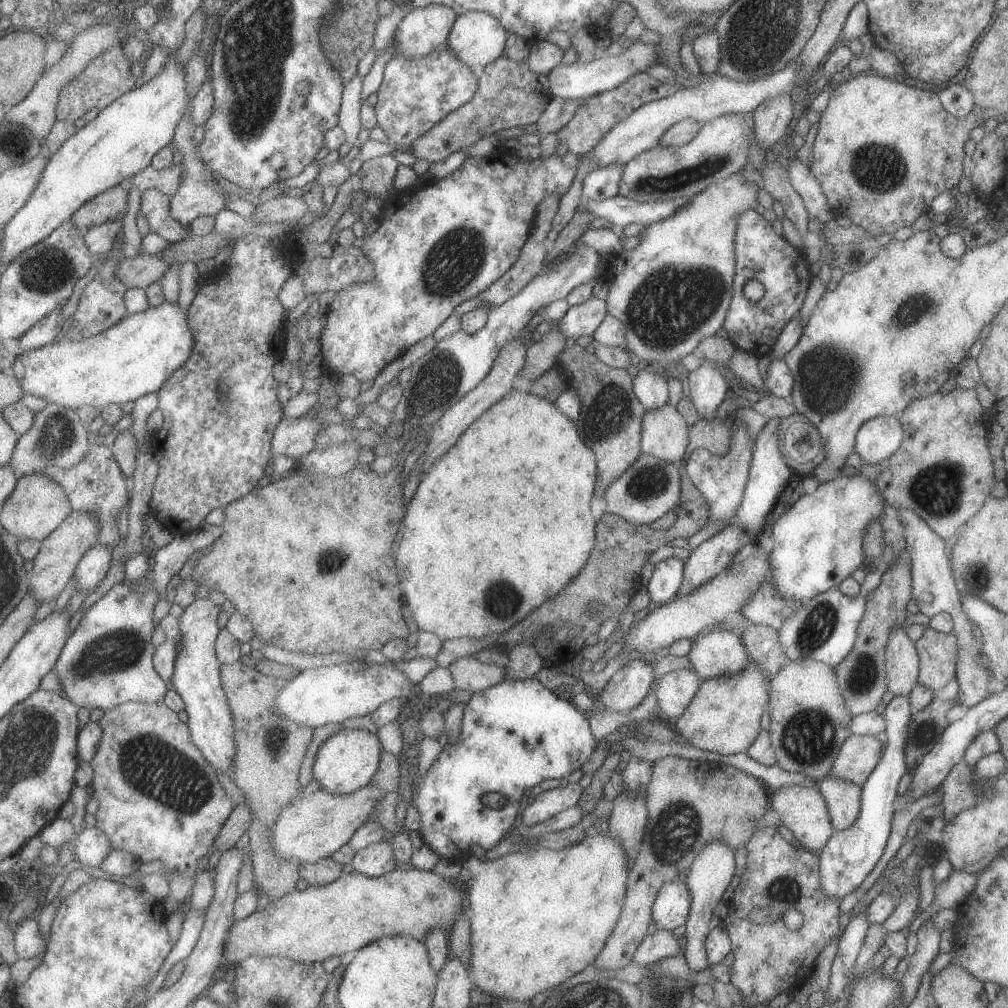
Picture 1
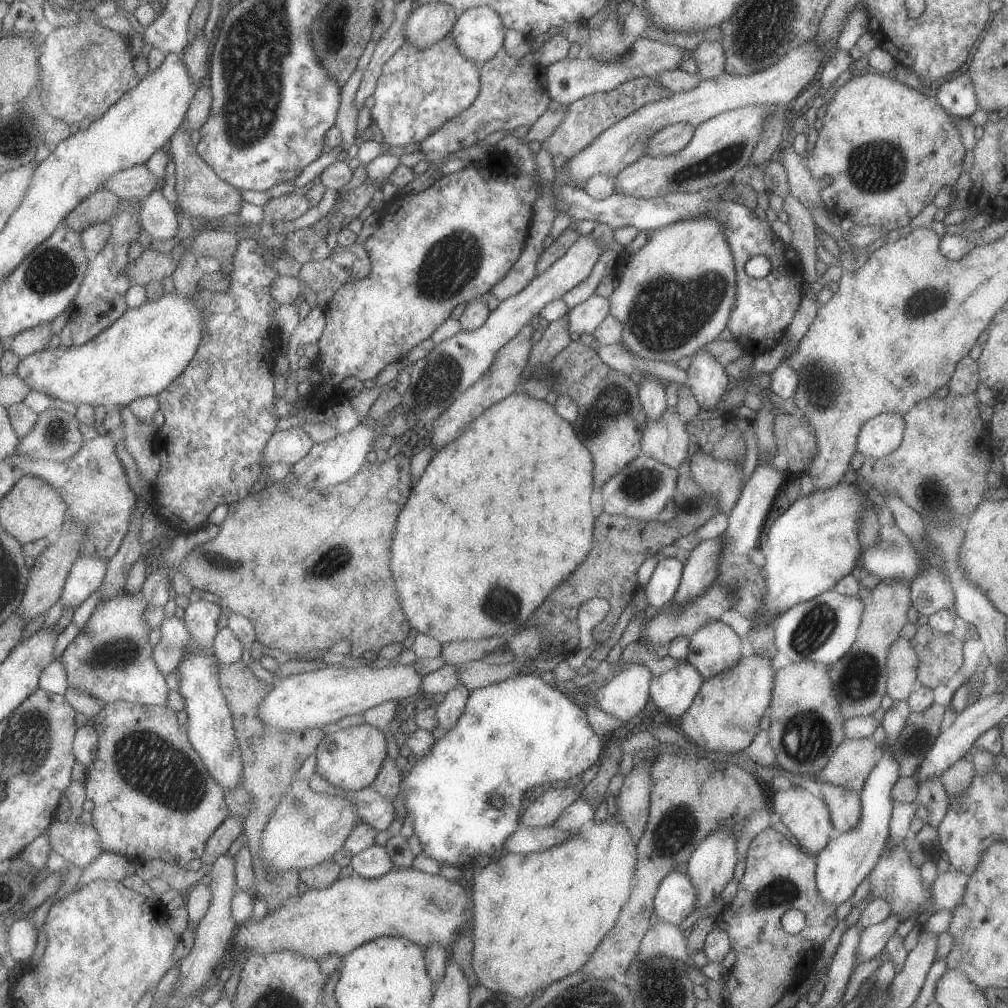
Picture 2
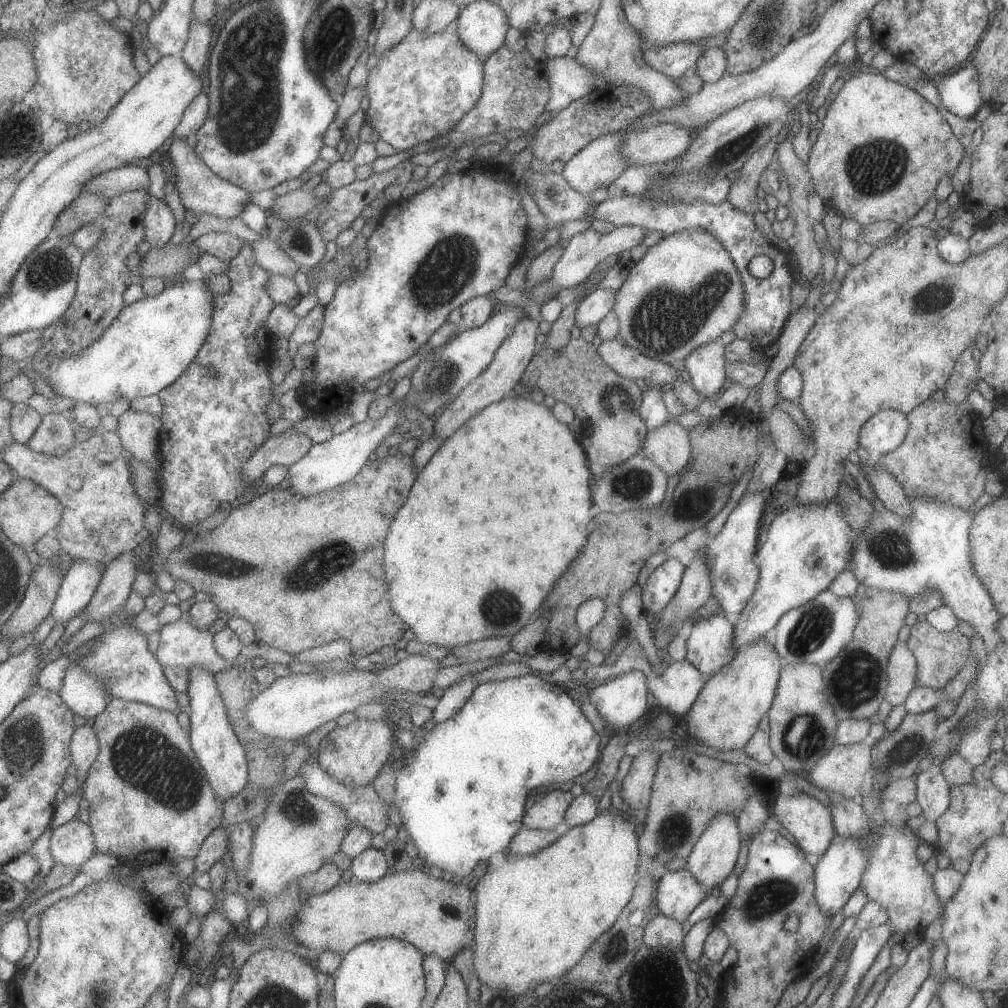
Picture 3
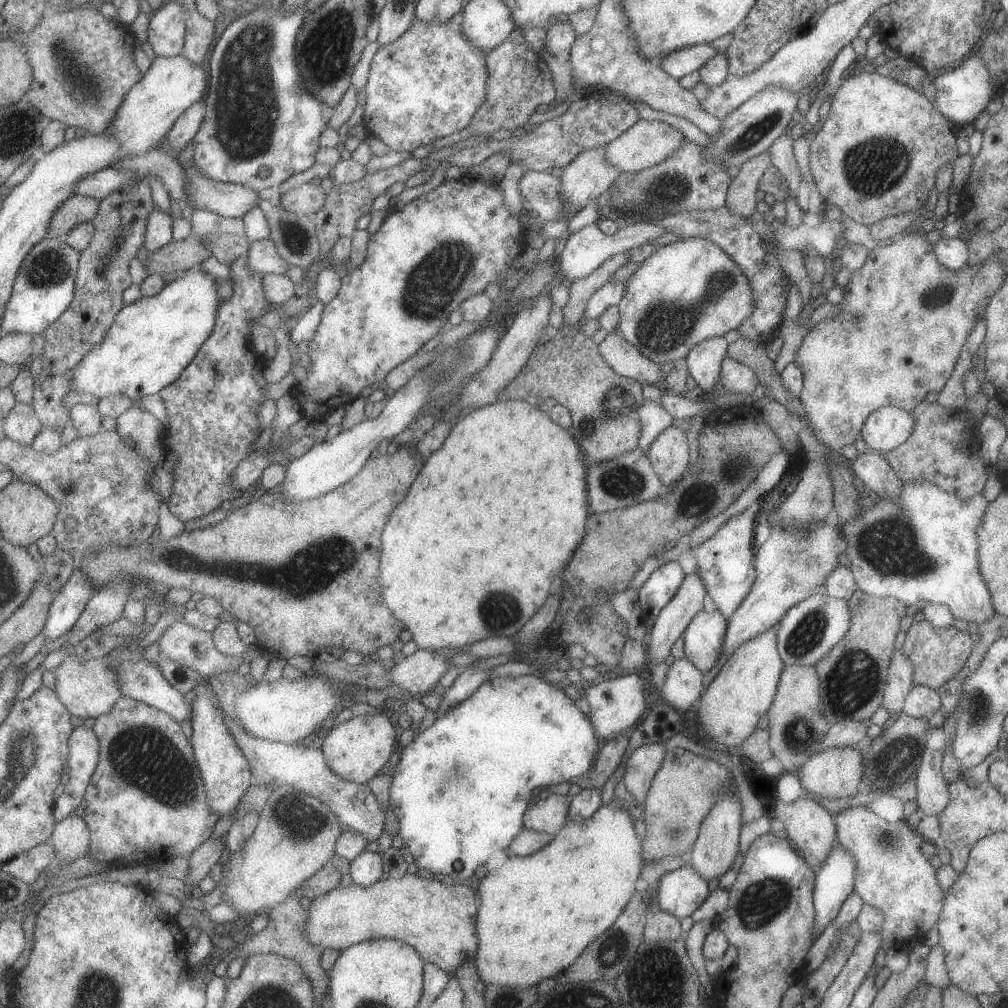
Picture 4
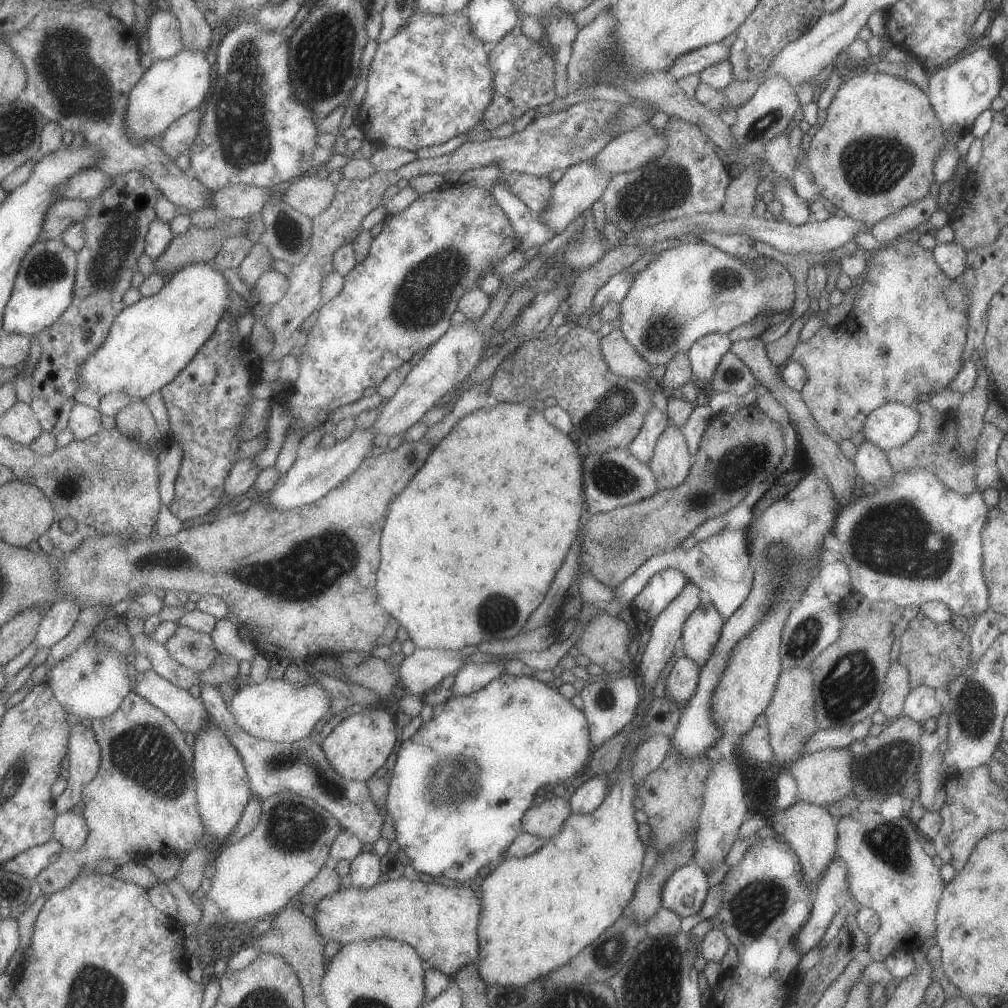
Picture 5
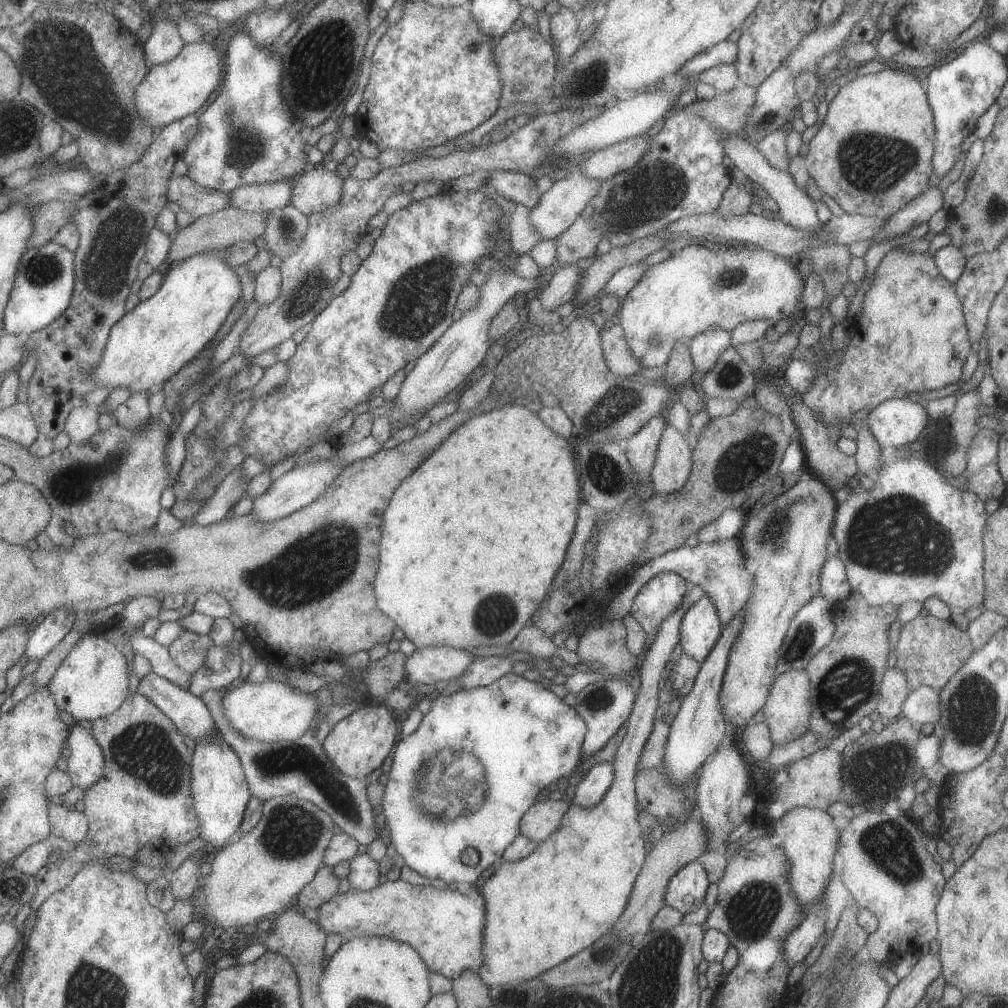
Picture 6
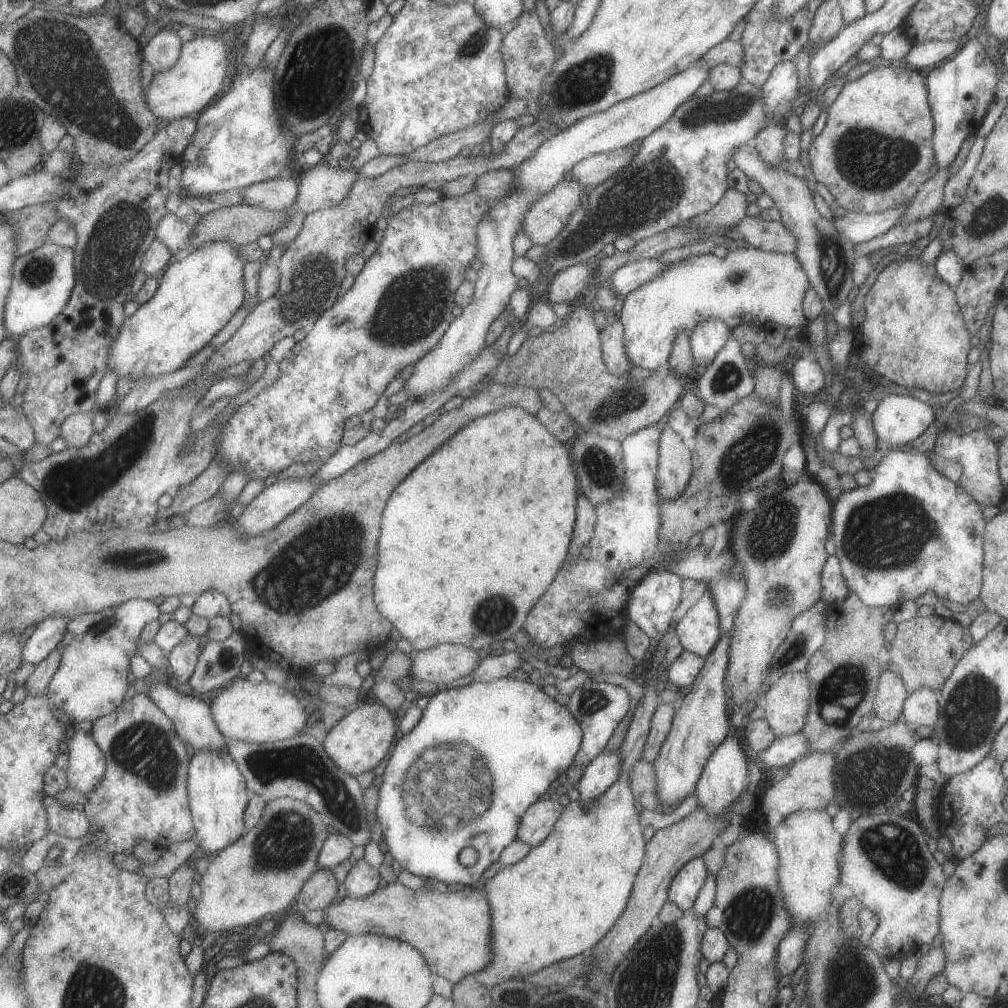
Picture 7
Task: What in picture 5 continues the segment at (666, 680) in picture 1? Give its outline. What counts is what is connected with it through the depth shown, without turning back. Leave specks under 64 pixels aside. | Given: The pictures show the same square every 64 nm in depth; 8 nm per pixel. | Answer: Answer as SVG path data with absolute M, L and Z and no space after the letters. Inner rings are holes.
M684 656L676 660L672 666L672 672L667 678L666 695L680 706L686 705L697 688L700 672L701 668L689 657Z

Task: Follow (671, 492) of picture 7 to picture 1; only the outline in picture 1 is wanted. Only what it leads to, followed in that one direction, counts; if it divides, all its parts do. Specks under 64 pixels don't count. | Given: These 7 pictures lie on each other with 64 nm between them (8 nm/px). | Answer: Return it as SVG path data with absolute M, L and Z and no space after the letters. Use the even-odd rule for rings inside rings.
M667 403L662 409L648 411L643 420L642 454L679 466L689 452L689 428L676 407Z

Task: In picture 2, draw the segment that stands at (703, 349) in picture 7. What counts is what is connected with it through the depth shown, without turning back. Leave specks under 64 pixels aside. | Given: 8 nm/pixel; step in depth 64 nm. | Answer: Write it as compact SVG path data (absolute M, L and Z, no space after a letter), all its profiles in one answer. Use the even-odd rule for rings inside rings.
M698 350L692 356L688 368L686 386L690 388L697 403L704 410L716 408L716 404L724 398L728 386L728 373L712 354Z

